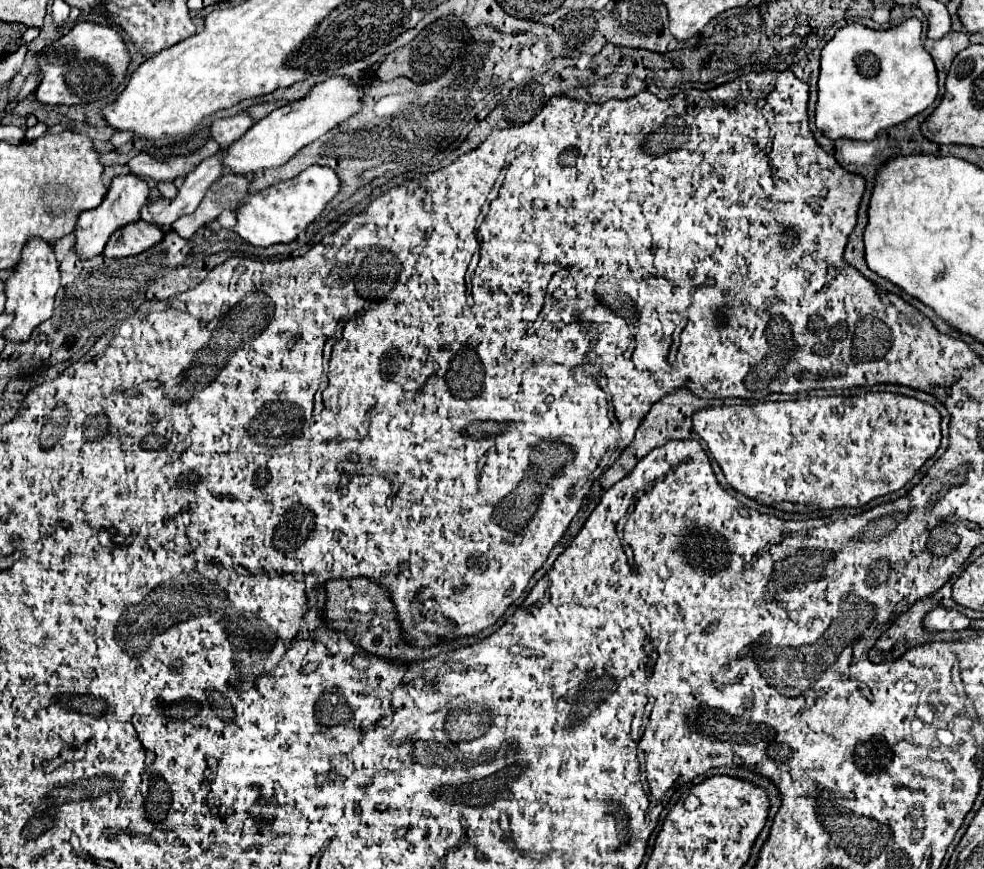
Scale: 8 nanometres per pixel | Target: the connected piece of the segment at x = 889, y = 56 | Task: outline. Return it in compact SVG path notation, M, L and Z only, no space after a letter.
M917 17L881 31L851 23L839 29L821 51L815 125L829 139L875 139L879 131L927 109L937 93L935 63L923 47Z

